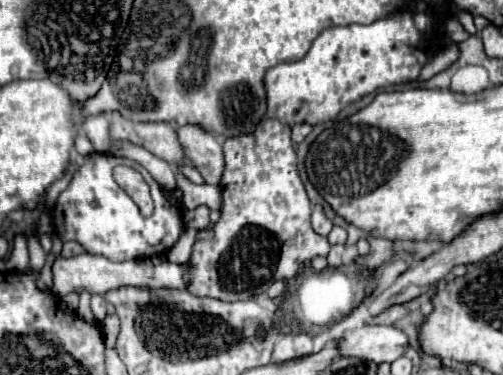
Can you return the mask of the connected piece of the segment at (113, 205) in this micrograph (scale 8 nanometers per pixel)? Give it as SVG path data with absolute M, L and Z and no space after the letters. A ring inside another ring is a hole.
M93 152L87 156L85 164L77 168L71 184L65 192L61 192L53 210L57 234L63 242L77 240L89 254L99 254L109 258L111 262L125 262L137 258L149 258L153 254L165 254L183 232L183 220L179 216L179 206L163 192L163 188L151 178L151 174L139 166L137 162L129 162L125 158L117 158L111 154ZM125 164L145 174L145 182L151 188L151 196L155 202L155 212L149 218L139 214L135 202L125 194L125 190L115 182L113 168Z

